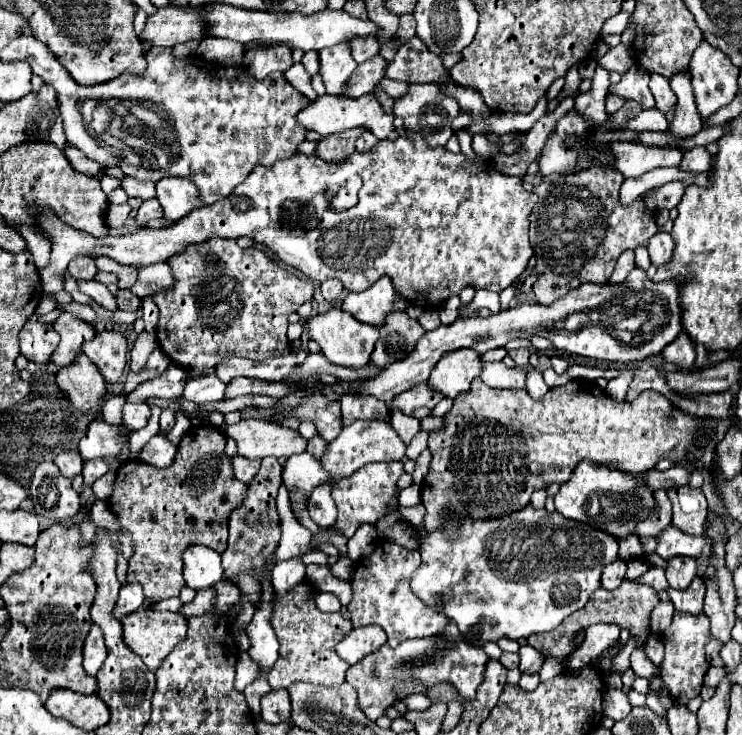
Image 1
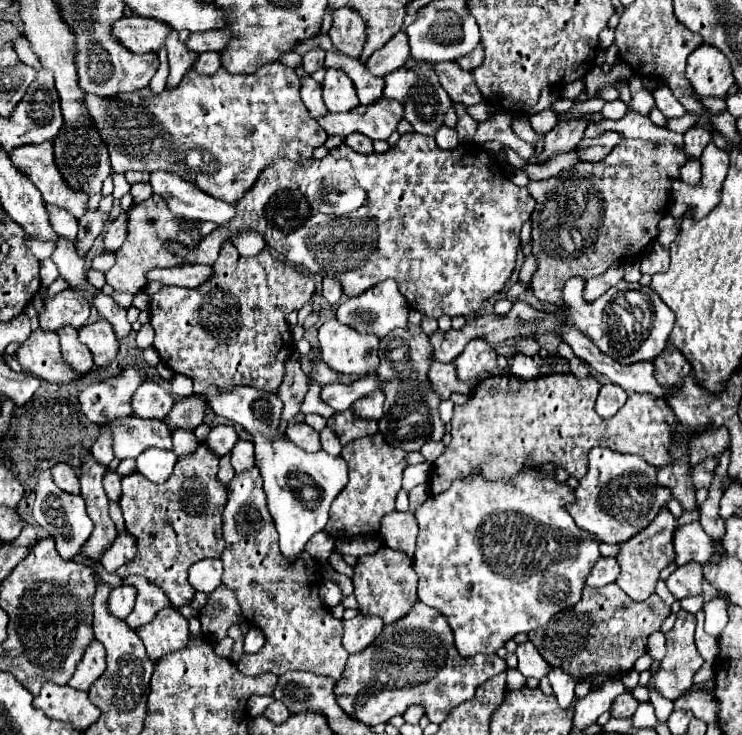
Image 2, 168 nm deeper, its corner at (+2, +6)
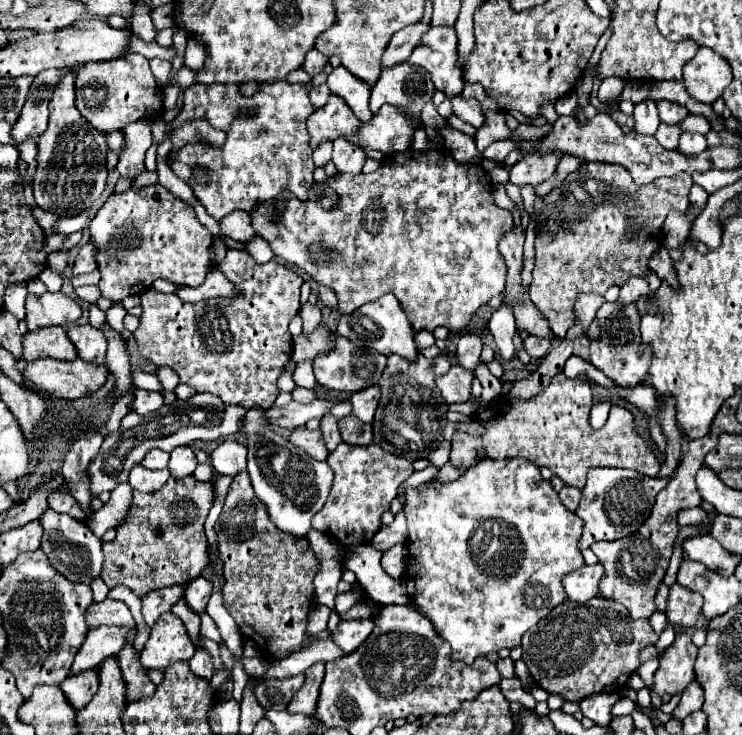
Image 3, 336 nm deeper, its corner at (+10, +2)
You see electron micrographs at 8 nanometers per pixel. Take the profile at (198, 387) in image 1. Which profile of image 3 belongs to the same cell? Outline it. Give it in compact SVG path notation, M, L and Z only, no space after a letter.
M251 407L243 417L243 429L247 437L249 449L249 465L247 471L251 475L251 483L255 495L267 507L269 519L277 525L279 531L305 537L311 529L313 515L321 511L325 505L329 491L333 487L333 471L327 461L315 461L299 447L293 447L285 437L271 429L269 419L265 417L265 409Z

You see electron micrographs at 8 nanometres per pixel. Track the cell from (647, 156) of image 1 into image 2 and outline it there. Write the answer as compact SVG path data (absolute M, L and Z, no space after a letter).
M689 159L683 167L681 167L681 179L685 183L697 183L701 179L701 167L697 159Z

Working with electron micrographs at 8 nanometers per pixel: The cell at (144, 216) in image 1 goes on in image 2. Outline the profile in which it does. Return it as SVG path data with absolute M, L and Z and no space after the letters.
M125 213L121 217L117 217L109 229L105 231L105 237L103 237L103 251L111 253L111 251L117 251L123 241L125 241L125 235L127 235L127 225L125 225Z

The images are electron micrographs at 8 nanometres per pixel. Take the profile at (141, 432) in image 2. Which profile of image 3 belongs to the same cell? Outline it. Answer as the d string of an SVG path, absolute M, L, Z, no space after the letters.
M151 449L145 455L145 467L149 469L165 469L167 461L169 461L169 453L159 451L159 449Z

